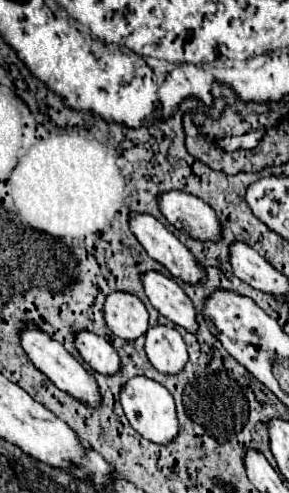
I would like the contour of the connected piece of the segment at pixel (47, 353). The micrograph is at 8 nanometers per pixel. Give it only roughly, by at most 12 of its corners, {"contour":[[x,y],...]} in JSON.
{"contour":[[32,322],[22,348],[62,392],[88,408],[102,404],[94,376]]}

